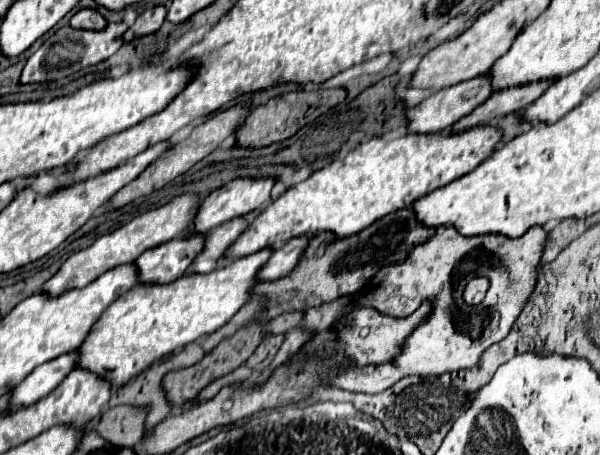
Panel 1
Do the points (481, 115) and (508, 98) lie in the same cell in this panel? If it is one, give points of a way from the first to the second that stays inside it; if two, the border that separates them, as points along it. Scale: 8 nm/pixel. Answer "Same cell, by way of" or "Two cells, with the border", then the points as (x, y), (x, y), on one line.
Same cell, by way of (494, 103)

